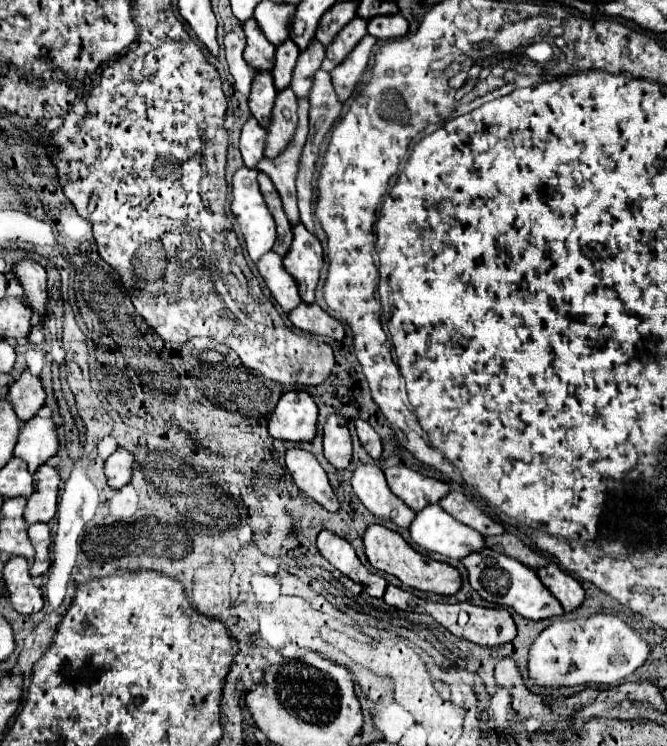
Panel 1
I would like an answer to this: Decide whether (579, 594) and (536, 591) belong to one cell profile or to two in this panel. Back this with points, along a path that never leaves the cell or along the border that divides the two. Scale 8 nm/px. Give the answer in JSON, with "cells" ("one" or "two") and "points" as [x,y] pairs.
{"cells":"two","points":[[537,572],[543,585],[559,600],[559,603],[561,603],[566,612]]}

